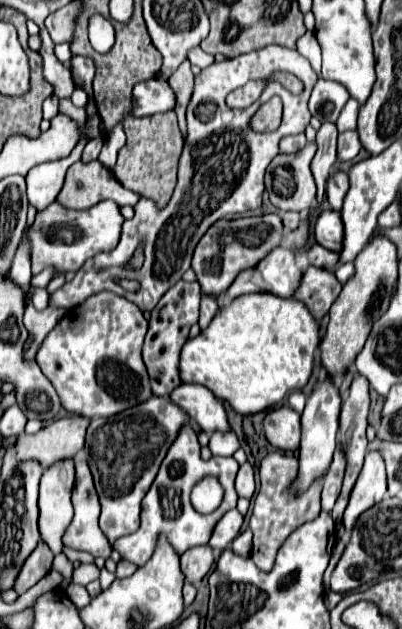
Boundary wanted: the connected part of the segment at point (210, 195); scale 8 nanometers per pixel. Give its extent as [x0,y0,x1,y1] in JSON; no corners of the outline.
[49,45,319,311]

